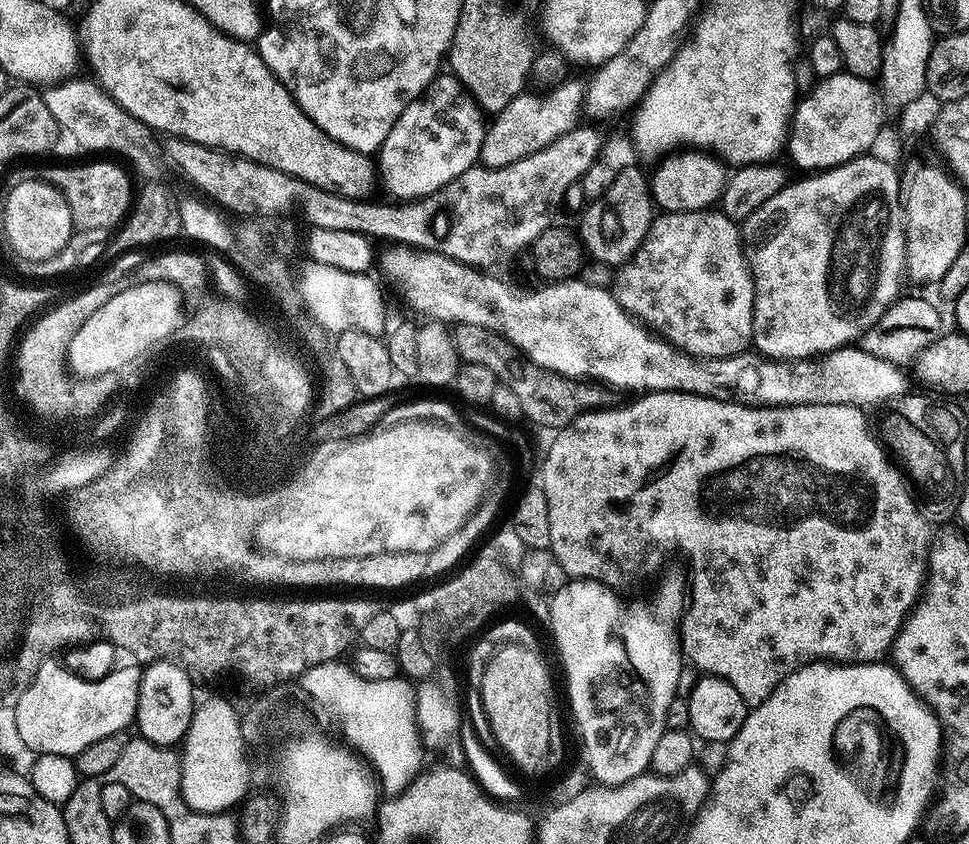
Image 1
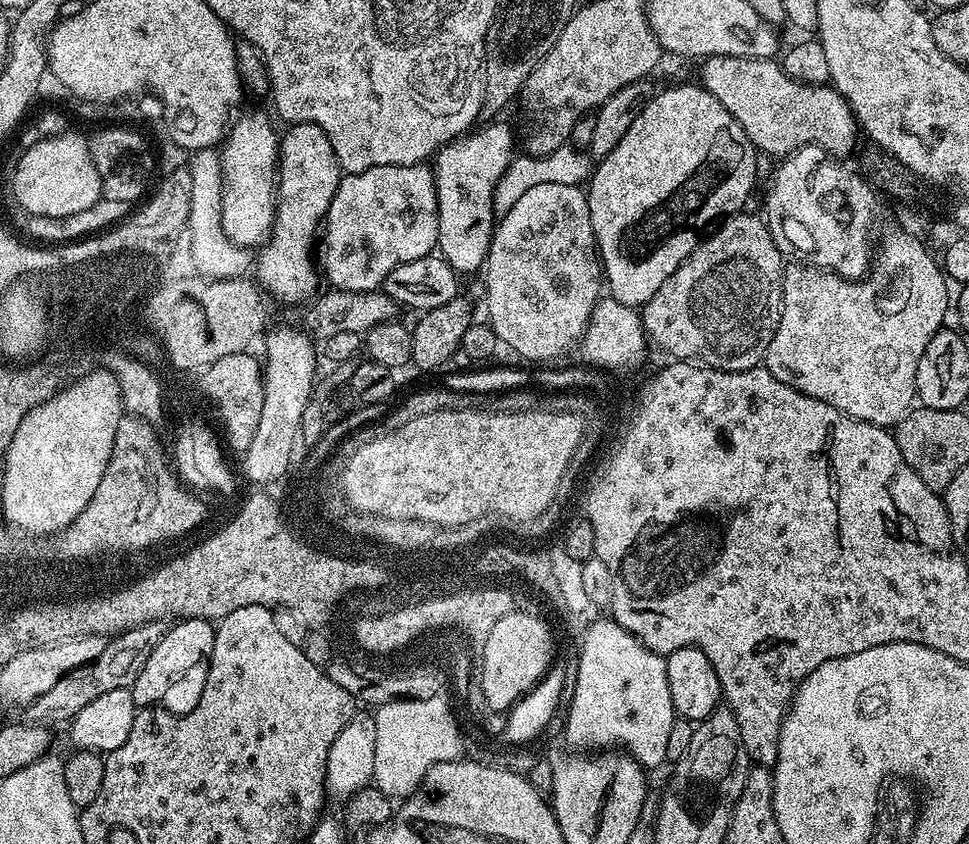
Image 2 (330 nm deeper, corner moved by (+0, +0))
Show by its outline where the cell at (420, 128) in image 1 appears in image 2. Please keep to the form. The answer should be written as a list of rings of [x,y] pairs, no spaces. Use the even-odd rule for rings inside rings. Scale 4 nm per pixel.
[[[427,163],[410,166],[374,166],[365,172],[349,172],[341,175],[338,190],[334,190],[334,202],[330,202],[330,210],[324,215],[322,235],[318,240],[318,272],[329,280],[329,285],[346,292],[374,292],[383,285],[386,274],[400,264],[414,262],[423,256],[433,255],[438,238],[438,202],[436,201],[436,178],[433,169]]]

